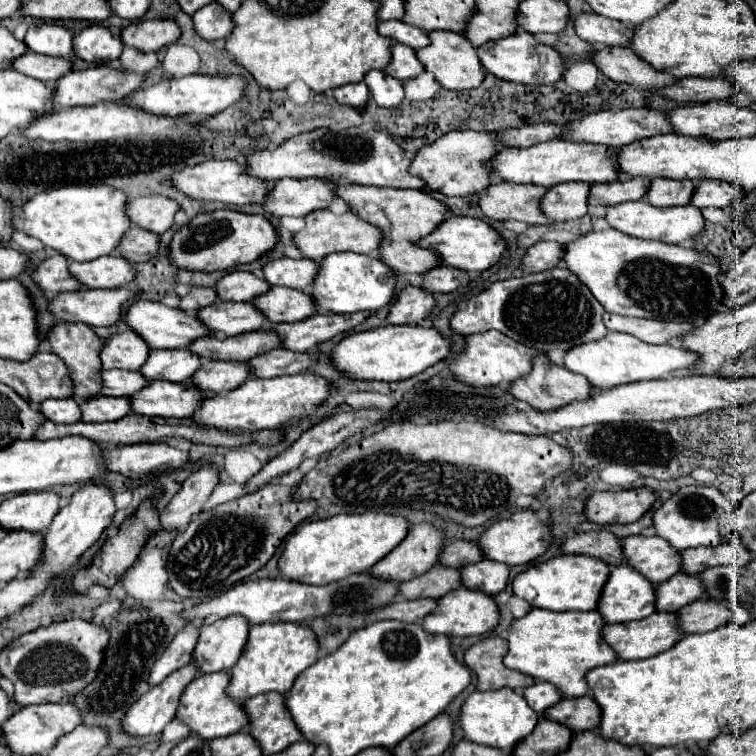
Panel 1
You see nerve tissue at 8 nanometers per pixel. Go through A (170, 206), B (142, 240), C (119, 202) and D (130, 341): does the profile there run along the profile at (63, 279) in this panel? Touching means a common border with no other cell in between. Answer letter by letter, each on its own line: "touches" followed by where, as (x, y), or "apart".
A: apart
B: apart
C: touches (64, 257)
D: apart

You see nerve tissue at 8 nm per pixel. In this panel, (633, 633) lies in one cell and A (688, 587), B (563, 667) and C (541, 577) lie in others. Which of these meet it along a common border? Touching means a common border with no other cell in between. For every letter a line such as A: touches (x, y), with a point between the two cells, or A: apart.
A: touches (667, 611)
B: touches (608, 643)
C: apart

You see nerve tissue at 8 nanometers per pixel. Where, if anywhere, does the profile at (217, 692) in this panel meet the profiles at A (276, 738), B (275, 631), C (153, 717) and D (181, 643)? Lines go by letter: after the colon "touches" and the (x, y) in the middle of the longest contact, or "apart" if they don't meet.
A: touches (247, 714)
B: touches (228, 693)
C: touches (182, 693)
D: apart

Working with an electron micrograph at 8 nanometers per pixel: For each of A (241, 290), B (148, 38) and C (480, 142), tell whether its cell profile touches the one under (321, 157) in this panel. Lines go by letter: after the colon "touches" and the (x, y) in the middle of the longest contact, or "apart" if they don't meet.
A: apart
B: apart
C: touches (415, 175)

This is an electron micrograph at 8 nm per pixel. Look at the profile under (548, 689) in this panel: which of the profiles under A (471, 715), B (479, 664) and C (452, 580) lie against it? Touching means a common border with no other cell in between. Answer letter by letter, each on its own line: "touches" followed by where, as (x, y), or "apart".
A: touches (528, 703)
B: touches (529, 686)
C: apart

